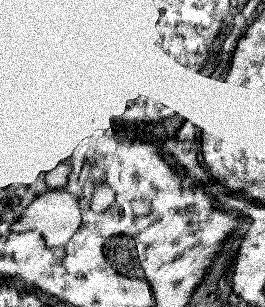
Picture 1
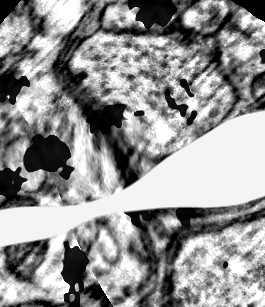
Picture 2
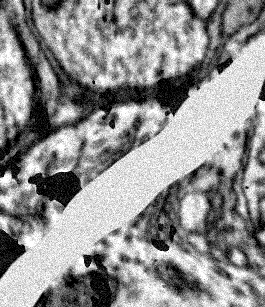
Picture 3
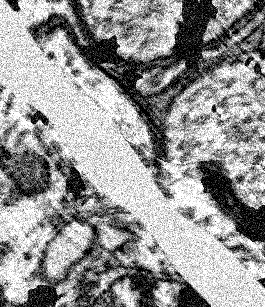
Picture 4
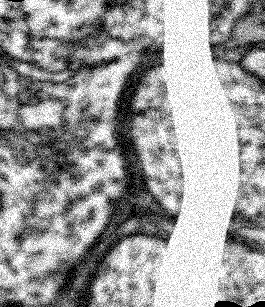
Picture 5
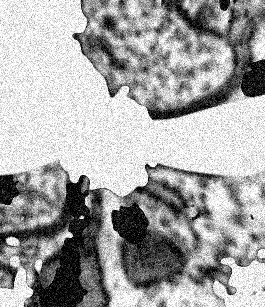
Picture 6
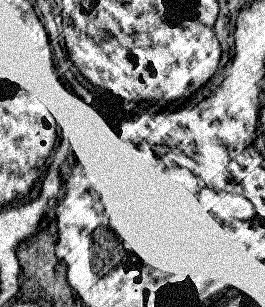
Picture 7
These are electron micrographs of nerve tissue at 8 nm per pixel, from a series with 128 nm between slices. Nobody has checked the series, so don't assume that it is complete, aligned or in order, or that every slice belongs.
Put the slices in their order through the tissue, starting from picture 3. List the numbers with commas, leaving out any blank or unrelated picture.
3, 5, 4, 1, 2, 7, 6

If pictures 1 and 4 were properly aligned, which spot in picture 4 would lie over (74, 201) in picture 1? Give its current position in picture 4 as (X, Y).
(91, 228)

